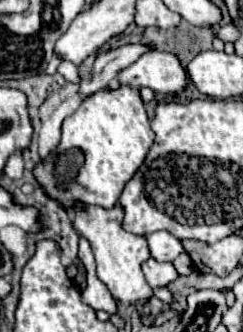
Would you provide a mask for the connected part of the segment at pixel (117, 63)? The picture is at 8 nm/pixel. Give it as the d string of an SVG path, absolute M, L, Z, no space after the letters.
M125 43L125 45L119 45L117 49L97 55L93 65L93 75L81 81L81 95L87 97L99 89L105 89L107 85L111 85L113 79L117 79L117 75L125 67L133 65L145 51L151 51L151 49L153 49L151 45L143 45L143 43Z

